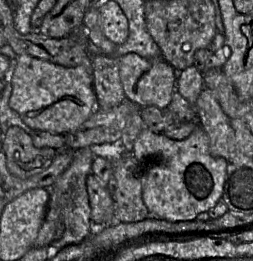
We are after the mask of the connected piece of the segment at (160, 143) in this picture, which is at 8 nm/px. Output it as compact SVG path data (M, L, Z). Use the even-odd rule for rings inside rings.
M196 127L188 137L182 140L173 140L162 133L144 128L136 138L132 152L142 165L143 202L156 218L171 222L196 220L200 213L209 211L221 200L227 163L225 159L213 157L210 154L208 136L202 127Z

